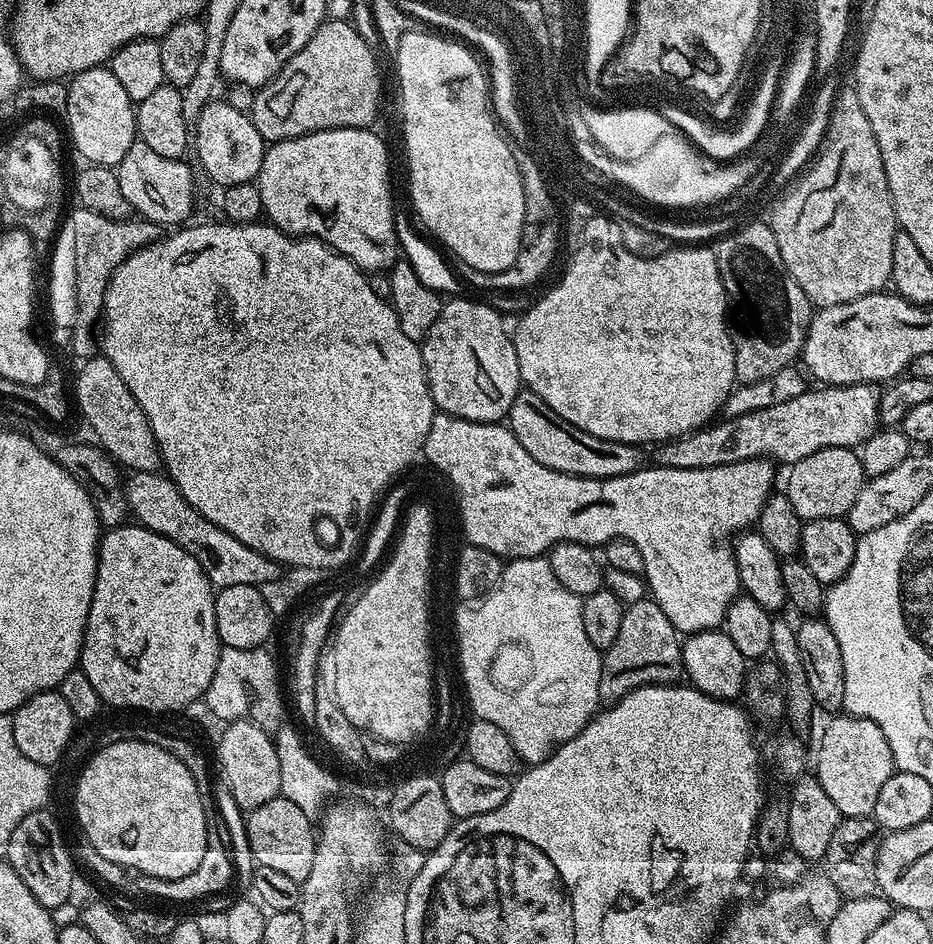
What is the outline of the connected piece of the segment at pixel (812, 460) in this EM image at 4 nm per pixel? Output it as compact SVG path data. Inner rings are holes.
M850 448L818 450L791 465L787 472L786 495L790 498L790 506L794 506L804 522L814 518L847 517L850 506L854 506L854 498L858 498L858 490L862 490L866 479L859 451Z

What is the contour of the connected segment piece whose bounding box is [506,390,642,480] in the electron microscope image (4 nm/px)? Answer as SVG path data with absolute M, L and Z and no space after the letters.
M521 390L514 398L506 424L512 429L514 438L522 442L522 450L528 451L530 458L542 462L542 466L550 466L555 472L605 480L635 472L642 464L641 449L637 445L594 438L594 434L586 434L586 430L578 430L578 426L566 422L562 414L554 414L538 394L527 390Z

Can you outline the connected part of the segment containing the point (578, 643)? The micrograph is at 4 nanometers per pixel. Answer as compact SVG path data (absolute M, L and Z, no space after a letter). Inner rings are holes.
M531 556L526 559L516 559L505 563L504 573L495 588L487 596L477 599L475 602L464 602L456 608L454 612L456 638L455 647L460 652L460 672L464 675L464 688L468 691L468 700L472 703L472 708L476 711L475 715L486 722L494 722L506 738L514 746L514 750L519 754L521 761L525 765L541 764L546 758L550 758L566 742L570 742L592 721L598 709L601 707L600 683L602 682L602 652L586 638L586 629L582 627L582 606L581 597L570 594L562 582L550 570L547 557Z

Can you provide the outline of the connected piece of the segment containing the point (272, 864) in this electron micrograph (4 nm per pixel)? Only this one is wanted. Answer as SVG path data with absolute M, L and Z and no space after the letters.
M279 795L247 813L246 820L248 825L244 828L244 836L248 839L248 848L257 865L278 870L299 882L308 877L310 870L314 870L318 832L313 817L302 814L302 806L294 806L294 802Z

